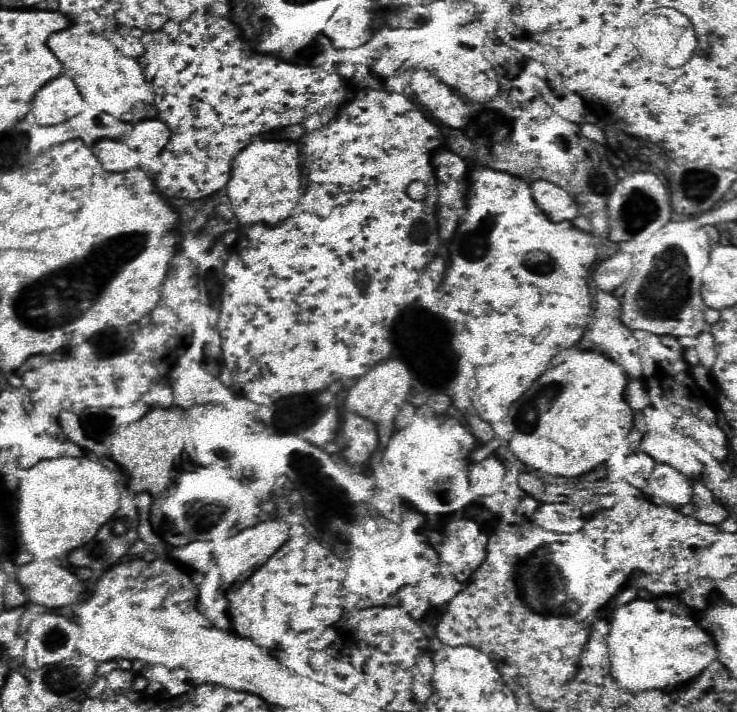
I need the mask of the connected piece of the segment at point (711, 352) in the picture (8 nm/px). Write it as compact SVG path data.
M703 332L699 338L697 338L697 352L699 352L699 364L705 366L707 370L713 366L715 362L715 346L713 346L713 338L709 332Z

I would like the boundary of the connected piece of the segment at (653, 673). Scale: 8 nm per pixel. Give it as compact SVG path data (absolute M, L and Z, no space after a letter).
M637 598L629 604L619 606L615 610L615 620L611 622L609 628L607 644L611 652L611 678L623 690L629 692L647 692L647 690L671 692L679 684L685 684L691 678L699 676L717 658L717 648L713 638L699 626L699 622L693 618L693 612L675 598L655 598L655 600Z

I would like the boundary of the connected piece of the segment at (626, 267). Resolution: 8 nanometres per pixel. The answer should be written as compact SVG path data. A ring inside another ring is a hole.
M617 252L615 256L603 260L595 270L595 284L603 292L615 292L619 286L623 286L631 274L633 260L631 254Z

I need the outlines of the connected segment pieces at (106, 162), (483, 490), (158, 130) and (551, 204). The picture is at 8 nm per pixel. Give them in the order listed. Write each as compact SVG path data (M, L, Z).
M101 140L95 142L91 146L95 158L101 162L101 166L109 172L125 172L125 170L133 170L139 166L139 162L135 162L135 154L131 148L127 148L123 142L115 142L115 140Z
M489 456L479 464L469 464L467 478L469 478L469 488L473 494L489 496L489 494L495 494L501 490L503 478L505 478L505 468L497 458Z
M159 118L141 120L133 128L133 140L141 152L155 156L169 142L169 128Z
M533 180L531 182L531 192L535 202L541 206L541 210L553 220L573 220L579 214L577 204L573 198L557 184L547 182L547 180Z

